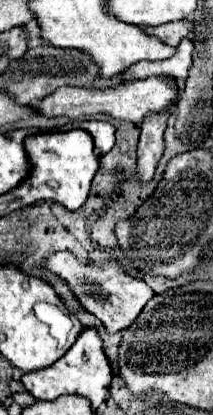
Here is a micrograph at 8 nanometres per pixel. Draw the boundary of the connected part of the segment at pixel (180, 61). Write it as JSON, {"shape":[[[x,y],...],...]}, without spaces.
{"shape":[[[183,39],[177,45],[177,53],[169,59],[163,61],[141,61],[139,65],[129,67],[119,81],[133,81],[133,79],[141,79],[141,77],[151,77],[151,75],[169,75],[175,77],[179,81],[187,79],[187,73],[193,65],[193,41],[191,39]]]}

